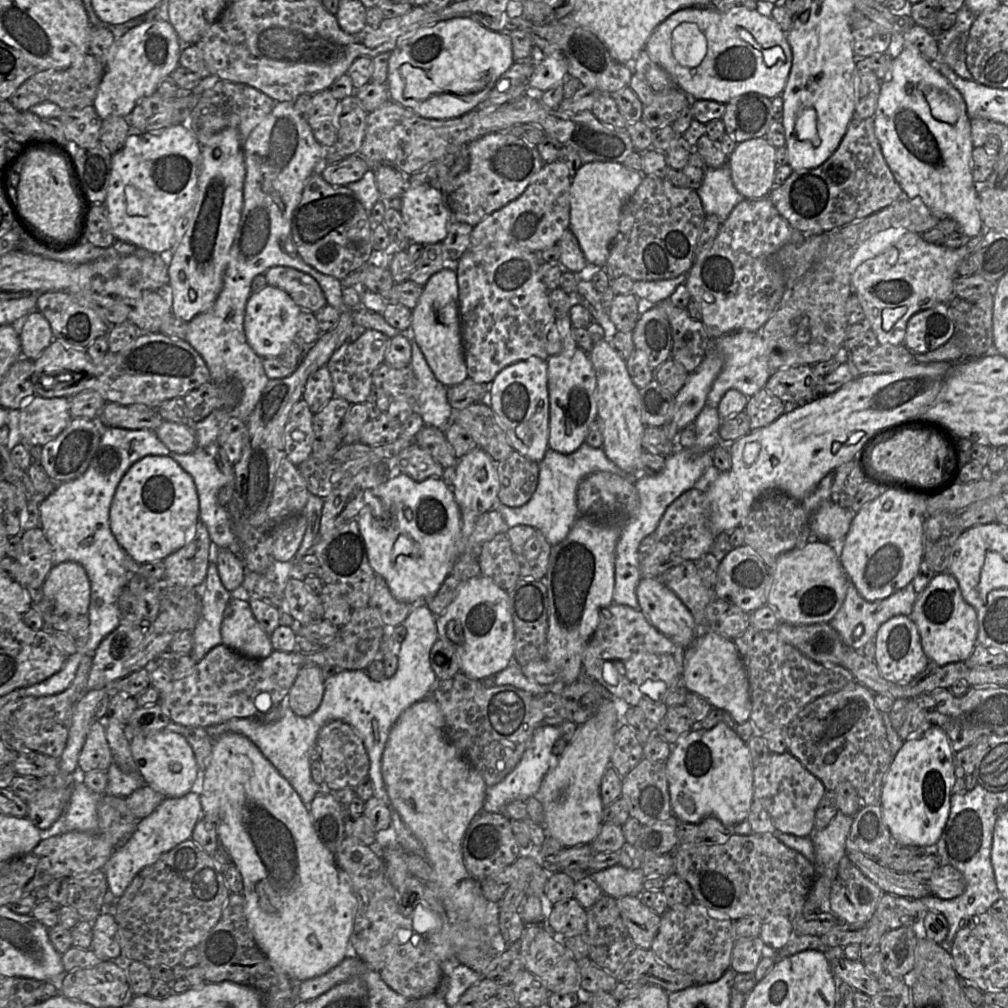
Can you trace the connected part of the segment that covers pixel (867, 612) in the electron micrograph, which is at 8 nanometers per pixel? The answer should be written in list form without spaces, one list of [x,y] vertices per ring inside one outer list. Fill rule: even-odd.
[[[849,581],[845,600],[829,623],[839,634],[847,648],[852,648],[861,653],[865,644],[873,641],[879,627],[883,623],[898,615],[911,617],[917,597],[918,595],[915,593],[911,582],[886,599],[869,602],[858,593],[855,586]]]

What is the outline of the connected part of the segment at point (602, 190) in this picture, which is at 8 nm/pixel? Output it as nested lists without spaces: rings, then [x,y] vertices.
[[[617,162],[584,163],[572,178],[569,230],[577,238],[588,264],[605,268],[610,246],[619,232],[621,211],[643,180],[641,172]]]

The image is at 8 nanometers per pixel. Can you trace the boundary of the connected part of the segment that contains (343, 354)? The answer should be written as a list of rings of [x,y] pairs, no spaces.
[[[366,329],[354,342],[342,344],[325,365],[332,378],[334,397],[343,398],[351,404],[364,403],[372,388],[372,374],[384,363],[389,342],[387,335]]]

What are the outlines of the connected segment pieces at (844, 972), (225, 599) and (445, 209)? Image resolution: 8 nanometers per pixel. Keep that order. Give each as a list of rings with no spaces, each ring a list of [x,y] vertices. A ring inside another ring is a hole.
[[[828,947],[825,954],[835,977],[849,984],[855,991],[872,997],[882,990],[878,981],[867,975],[860,960],[852,961],[845,957],[842,947]]]
[[[209,564],[205,582],[202,584],[202,612],[193,631],[193,649],[190,656],[200,662],[214,647],[223,645],[221,626],[231,600],[218,574],[217,564]]]
[[[408,185],[400,200],[399,212],[411,243],[441,243],[446,238],[452,213],[441,190],[428,185]]]

